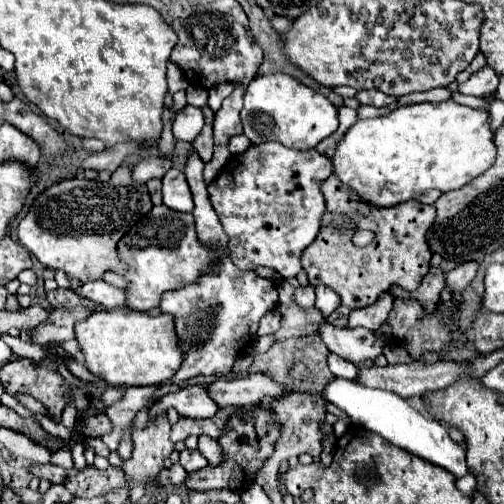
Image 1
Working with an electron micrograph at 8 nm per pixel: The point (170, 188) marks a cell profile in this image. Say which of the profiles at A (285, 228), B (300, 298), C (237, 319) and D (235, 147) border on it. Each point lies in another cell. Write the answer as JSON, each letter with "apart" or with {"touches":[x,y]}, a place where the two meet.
{"A":"apart","B":"apart","C":{"touches":[189,189]},"D":"apart"}

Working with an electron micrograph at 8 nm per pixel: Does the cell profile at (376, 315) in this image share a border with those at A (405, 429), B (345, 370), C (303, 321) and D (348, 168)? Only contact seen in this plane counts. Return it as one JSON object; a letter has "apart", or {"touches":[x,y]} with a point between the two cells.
{"A":"apart","B":"apart","C":"apart","D":"apart"}

